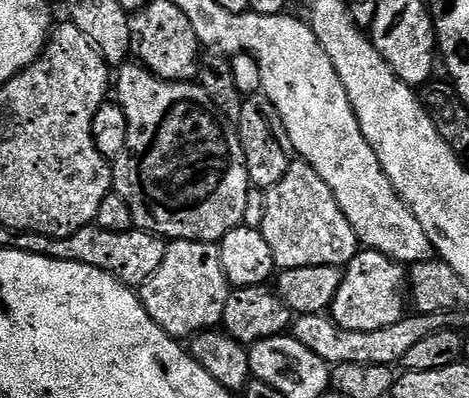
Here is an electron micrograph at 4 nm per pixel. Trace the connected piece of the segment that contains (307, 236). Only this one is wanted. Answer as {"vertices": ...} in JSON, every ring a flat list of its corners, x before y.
{"vertices":[[293,161,286,176,270,187,263,198,264,219,258,222,258,228,266,236,266,244,270,244,270,252,274,252,277,271,315,266,343,268,358,252,358,239,350,220,338,208,338,200,334,200,326,180,310,164]]}

